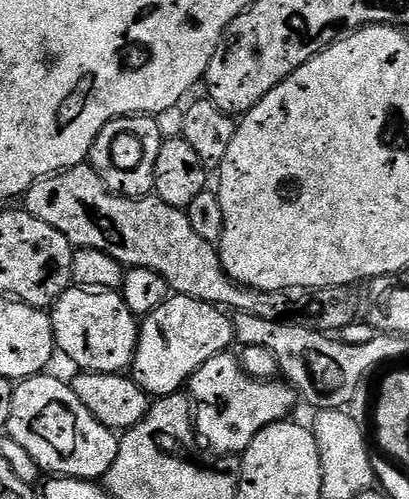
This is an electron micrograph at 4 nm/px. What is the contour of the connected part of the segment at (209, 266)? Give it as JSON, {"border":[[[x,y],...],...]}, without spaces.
{"border":[[[91,163],[79,164],[52,176],[43,176],[34,181],[22,197],[23,207],[34,218],[42,218],[46,226],[54,226],[76,248],[93,248],[110,254],[119,264],[128,268],[149,268],[168,283],[173,293],[189,296],[207,304],[214,304],[233,313],[249,312],[254,318],[266,318],[266,322],[286,322],[290,326],[302,326],[325,334],[339,333],[347,324],[353,323],[358,316],[358,304],[352,301],[351,287],[343,288],[283,288],[282,290],[258,290],[245,288],[243,284],[229,278],[224,273],[217,245],[211,240],[201,238],[190,226],[187,211],[170,206],[156,199],[155,195],[119,196],[112,192],[98,178]]]}

